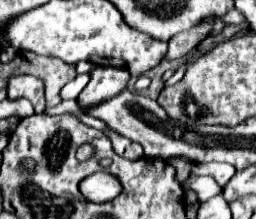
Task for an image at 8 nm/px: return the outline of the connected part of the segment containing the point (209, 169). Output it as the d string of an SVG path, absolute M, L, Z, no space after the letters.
M210 162L210 164L192 164L192 174L196 176L212 176L220 186L224 186L234 170L228 168L228 164L216 164L216 162Z

